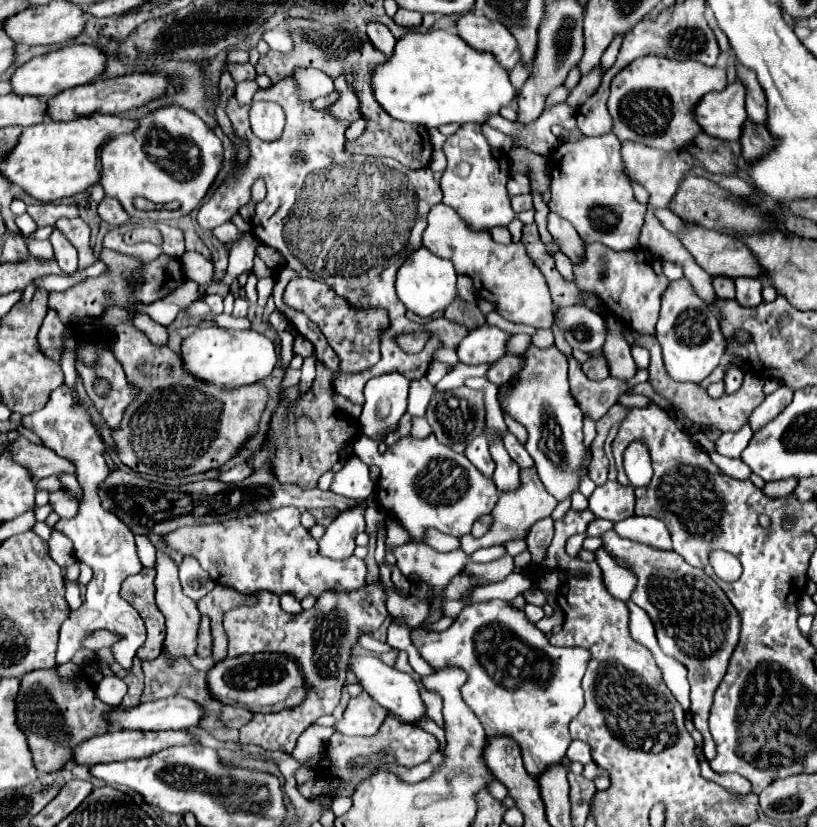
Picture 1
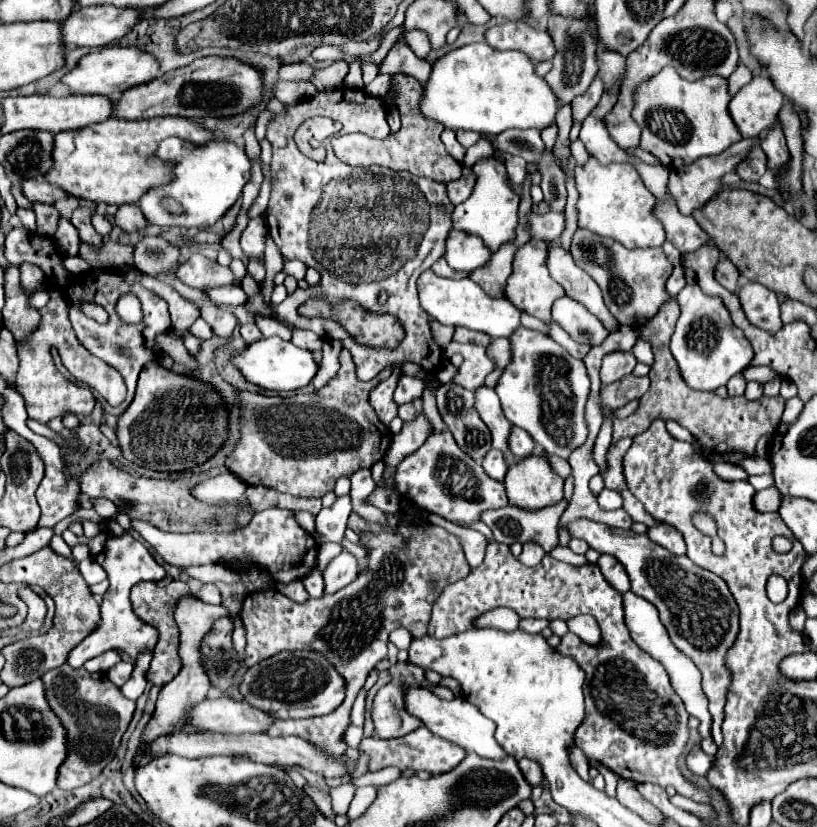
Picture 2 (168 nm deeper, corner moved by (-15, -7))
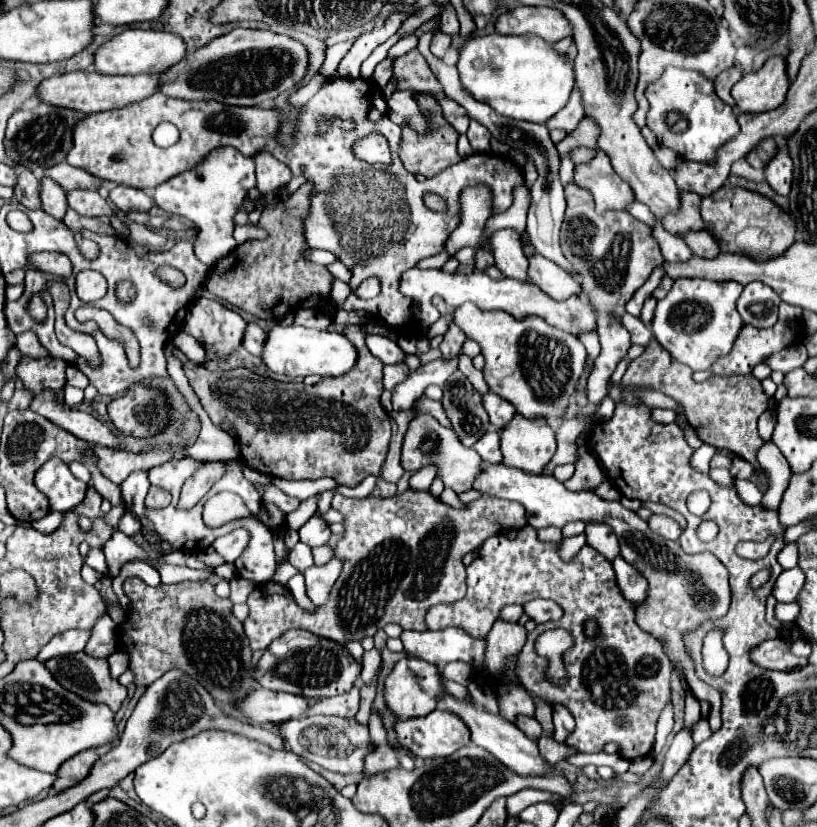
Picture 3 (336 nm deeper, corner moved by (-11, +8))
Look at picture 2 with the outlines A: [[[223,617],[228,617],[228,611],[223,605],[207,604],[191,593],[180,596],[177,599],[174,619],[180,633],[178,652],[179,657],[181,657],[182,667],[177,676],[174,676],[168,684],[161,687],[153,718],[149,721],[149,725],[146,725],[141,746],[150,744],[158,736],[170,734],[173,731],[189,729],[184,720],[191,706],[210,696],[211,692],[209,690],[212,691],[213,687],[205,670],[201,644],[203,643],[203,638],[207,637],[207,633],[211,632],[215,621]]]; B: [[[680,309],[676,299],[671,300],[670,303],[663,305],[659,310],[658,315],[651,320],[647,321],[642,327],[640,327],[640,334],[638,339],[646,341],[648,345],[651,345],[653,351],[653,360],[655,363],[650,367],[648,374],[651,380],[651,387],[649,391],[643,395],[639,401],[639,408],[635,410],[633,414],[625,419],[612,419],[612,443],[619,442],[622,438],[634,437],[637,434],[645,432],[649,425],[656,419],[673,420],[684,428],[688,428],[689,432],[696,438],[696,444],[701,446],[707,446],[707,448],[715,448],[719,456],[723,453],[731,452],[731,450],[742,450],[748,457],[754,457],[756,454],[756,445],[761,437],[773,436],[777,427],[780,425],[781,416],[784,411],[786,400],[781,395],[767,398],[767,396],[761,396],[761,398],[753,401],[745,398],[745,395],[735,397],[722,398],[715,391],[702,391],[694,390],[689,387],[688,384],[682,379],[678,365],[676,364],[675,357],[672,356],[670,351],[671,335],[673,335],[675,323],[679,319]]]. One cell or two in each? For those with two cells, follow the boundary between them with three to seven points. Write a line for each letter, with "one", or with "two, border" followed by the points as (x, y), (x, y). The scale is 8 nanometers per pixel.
A: one
B: one

